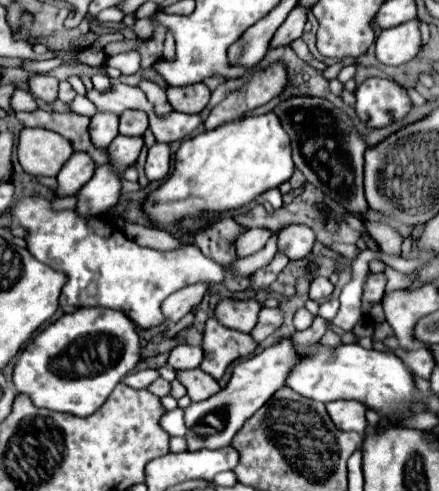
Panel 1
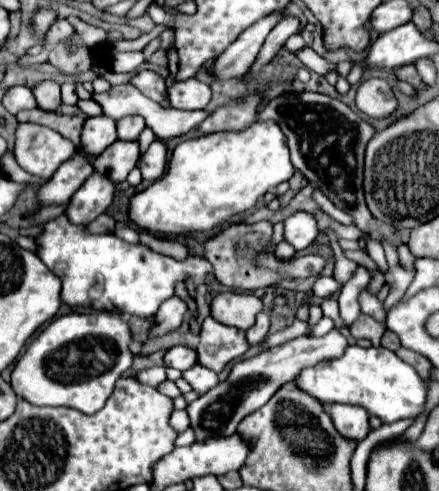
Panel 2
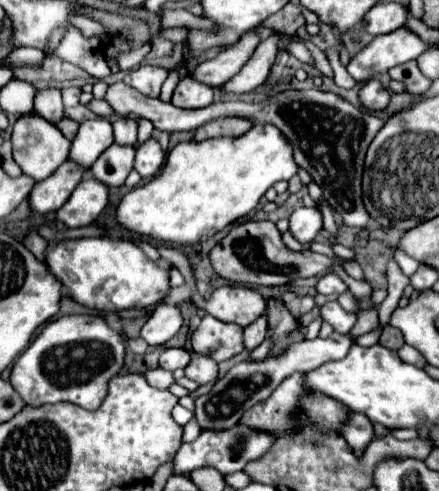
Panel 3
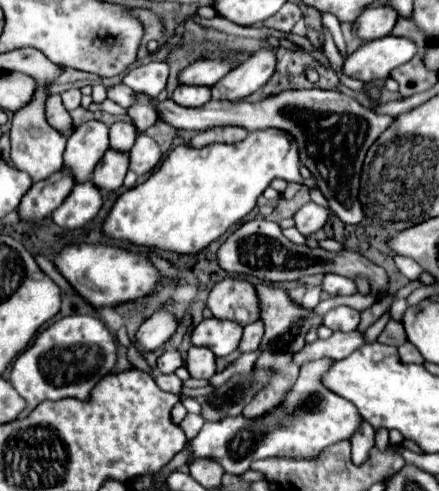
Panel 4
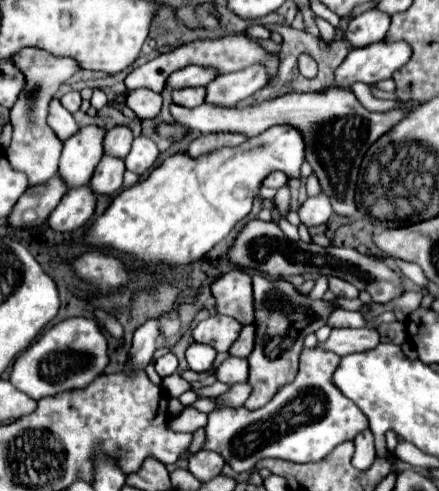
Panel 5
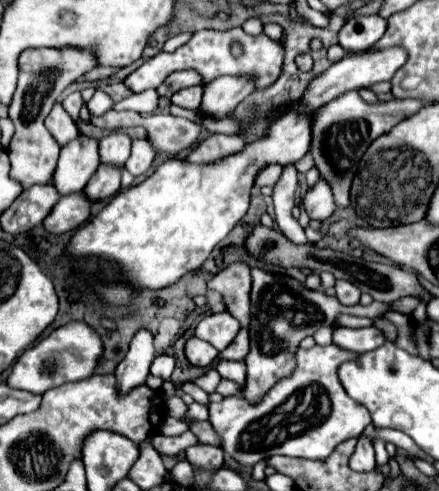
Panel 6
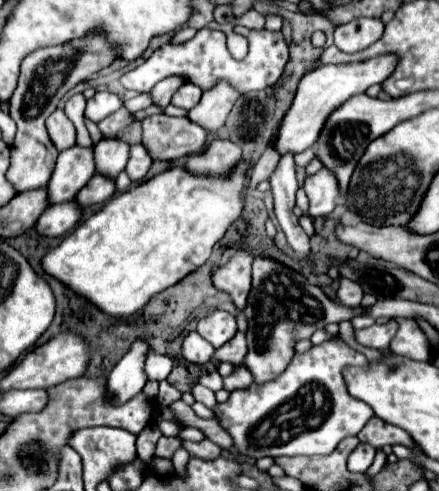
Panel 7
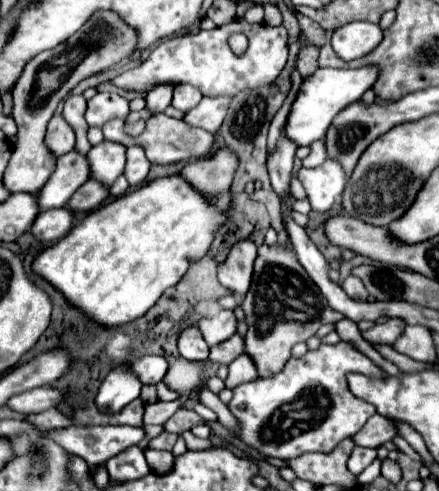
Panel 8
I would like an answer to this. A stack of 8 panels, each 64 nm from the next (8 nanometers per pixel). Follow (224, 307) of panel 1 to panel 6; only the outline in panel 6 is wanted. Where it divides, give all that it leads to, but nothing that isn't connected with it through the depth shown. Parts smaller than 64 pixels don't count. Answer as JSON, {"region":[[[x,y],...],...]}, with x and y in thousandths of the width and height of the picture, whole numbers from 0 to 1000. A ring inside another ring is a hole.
{"region":[[[528,538],[497,554],[474,587],[506,599],[515,635],[524,635],[551,664],[569,660],[569,546],[560,538]]]}

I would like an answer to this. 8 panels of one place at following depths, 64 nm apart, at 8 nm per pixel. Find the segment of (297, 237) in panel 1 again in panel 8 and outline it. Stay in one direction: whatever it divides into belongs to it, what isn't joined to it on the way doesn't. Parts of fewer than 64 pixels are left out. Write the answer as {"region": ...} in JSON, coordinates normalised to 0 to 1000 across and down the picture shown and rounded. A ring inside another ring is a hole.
{"region":[[[743,326],[733,338],[711,346],[688,342],[679,367],[692,375],[715,432],[747,432],[788,379],[788,358],[761,326]]]}

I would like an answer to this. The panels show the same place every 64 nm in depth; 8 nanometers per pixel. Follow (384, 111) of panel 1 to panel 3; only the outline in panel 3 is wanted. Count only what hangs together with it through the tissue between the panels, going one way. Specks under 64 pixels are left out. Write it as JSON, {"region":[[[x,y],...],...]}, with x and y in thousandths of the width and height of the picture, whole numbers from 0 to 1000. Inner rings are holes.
{"region":[[[847,159],[838,163],[825,179],[820,179],[820,212],[847,228],[866,228],[879,224],[888,212],[888,187],[870,175],[866,163]]]}

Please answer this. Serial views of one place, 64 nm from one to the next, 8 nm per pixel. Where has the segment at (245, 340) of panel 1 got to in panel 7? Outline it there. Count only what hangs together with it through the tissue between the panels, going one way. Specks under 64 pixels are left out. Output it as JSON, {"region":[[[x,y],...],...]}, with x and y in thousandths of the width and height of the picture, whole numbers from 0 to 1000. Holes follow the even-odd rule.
{"region":[[[492,631],[483,635],[478,644],[460,648],[451,656],[451,680],[460,688],[469,688],[487,709],[501,709],[510,705],[519,692],[533,688],[538,680],[538,648],[519,635],[506,635],[506,631]]]}

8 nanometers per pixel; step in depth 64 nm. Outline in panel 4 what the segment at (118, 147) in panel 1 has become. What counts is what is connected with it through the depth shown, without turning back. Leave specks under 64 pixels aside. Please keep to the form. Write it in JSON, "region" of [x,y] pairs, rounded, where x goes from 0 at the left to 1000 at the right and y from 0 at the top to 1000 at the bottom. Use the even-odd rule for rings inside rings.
{"region":[[[251,301],[232,318],[228,334],[219,334],[219,342],[210,350],[210,367],[232,387],[269,387],[278,379],[278,371],[282,371],[292,338],[296,338],[292,310],[269,310],[269,305]]]}

